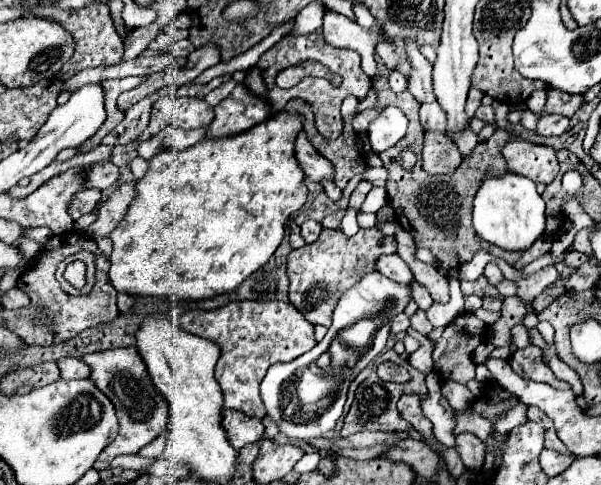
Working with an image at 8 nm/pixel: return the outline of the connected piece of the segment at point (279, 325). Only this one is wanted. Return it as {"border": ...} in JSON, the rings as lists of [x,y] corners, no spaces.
{"border":[[[243,301],[215,311],[189,311],[177,319],[177,325],[219,345],[221,357],[215,365],[215,379],[223,391],[223,409],[237,409],[257,419],[267,415],[259,395],[259,383],[267,369],[273,363],[293,361],[317,345],[309,321],[291,303],[283,301]]]}

